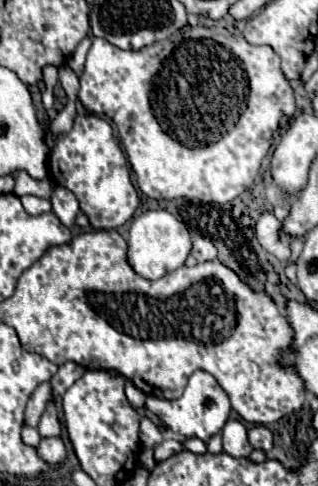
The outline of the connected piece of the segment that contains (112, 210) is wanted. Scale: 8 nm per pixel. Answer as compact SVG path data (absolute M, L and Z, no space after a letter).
M77 115L73 129L57 139L55 149L49 157L49 175L55 185L71 189L81 205L81 211L89 217L93 229L117 229L125 225L137 205L137 189L131 185L127 159L113 137L111 125L97 115Z

